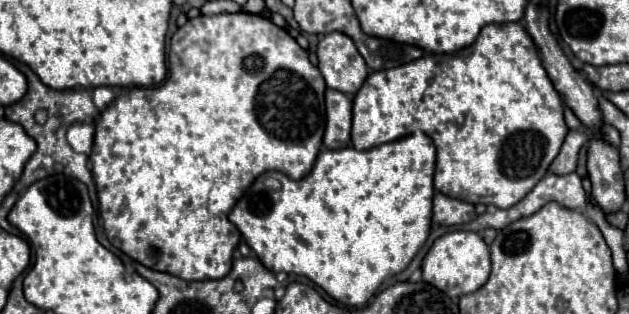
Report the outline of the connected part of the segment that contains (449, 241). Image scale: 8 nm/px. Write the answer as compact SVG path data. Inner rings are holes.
M453 231L439 237L423 259L423 281L439 287L451 297L461 297L483 287L491 273L489 247L479 233L473 231Z

